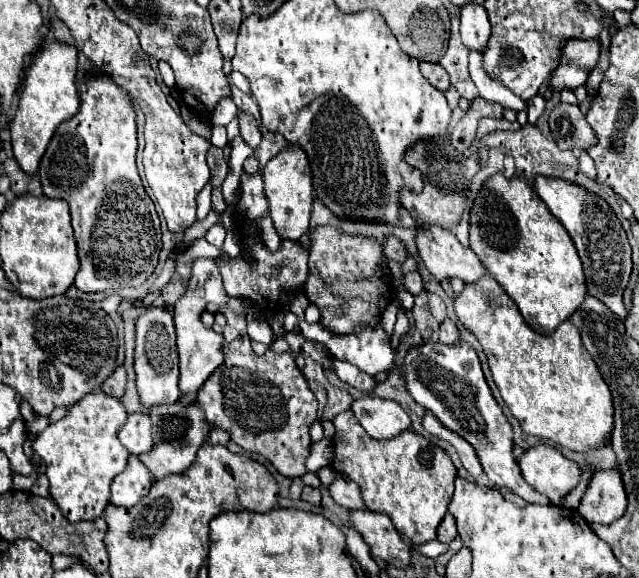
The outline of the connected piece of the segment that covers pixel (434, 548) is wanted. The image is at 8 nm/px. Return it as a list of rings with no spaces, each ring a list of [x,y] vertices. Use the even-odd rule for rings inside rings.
[[[437,539],[435,541],[431,541],[431,543],[425,543],[425,545],[419,545],[419,549],[415,549],[415,551],[419,551],[419,553],[423,553],[425,557],[429,555],[429,557],[439,557],[441,553],[445,553],[449,547],[447,545],[443,545],[443,543],[439,543]]]

